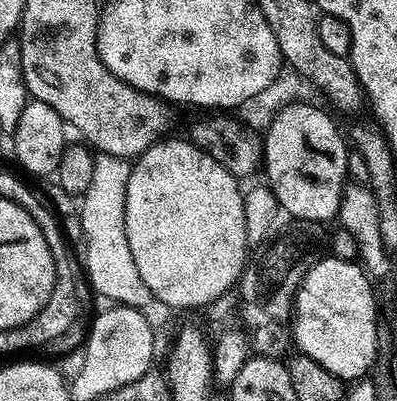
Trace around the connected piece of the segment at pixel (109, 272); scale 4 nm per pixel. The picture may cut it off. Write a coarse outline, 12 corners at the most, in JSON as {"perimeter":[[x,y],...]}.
{"perimeter":[[98,153],[80,199],[96,293],[145,308],[125,231],[130,159]]}

